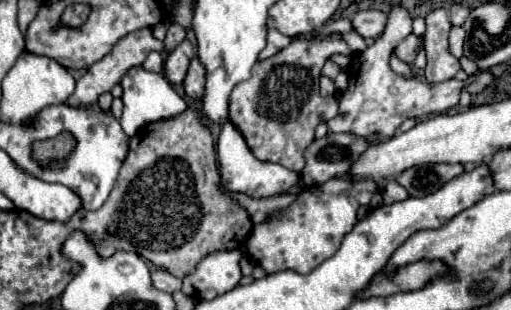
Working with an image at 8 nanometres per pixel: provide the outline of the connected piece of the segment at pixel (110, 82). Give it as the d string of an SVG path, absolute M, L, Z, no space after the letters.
M149 27L139 29L139 31L133 31L133 33L127 33L123 39L119 39L119 41L115 43L115 47L111 49L109 55L105 55L105 59L93 63L93 65L87 69L87 73L77 81L77 89L75 89L75 93L67 99L67 103L73 105L73 107L77 107L77 105L81 105L81 103L83 103L83 105L97 103L97 97L99 97L101 93L111 91L111 89L121 81L121 77L123 77L131 67L141 65L151 51L163 53L163 43L157 41L157 39L151 35L151 29L149 29Z

